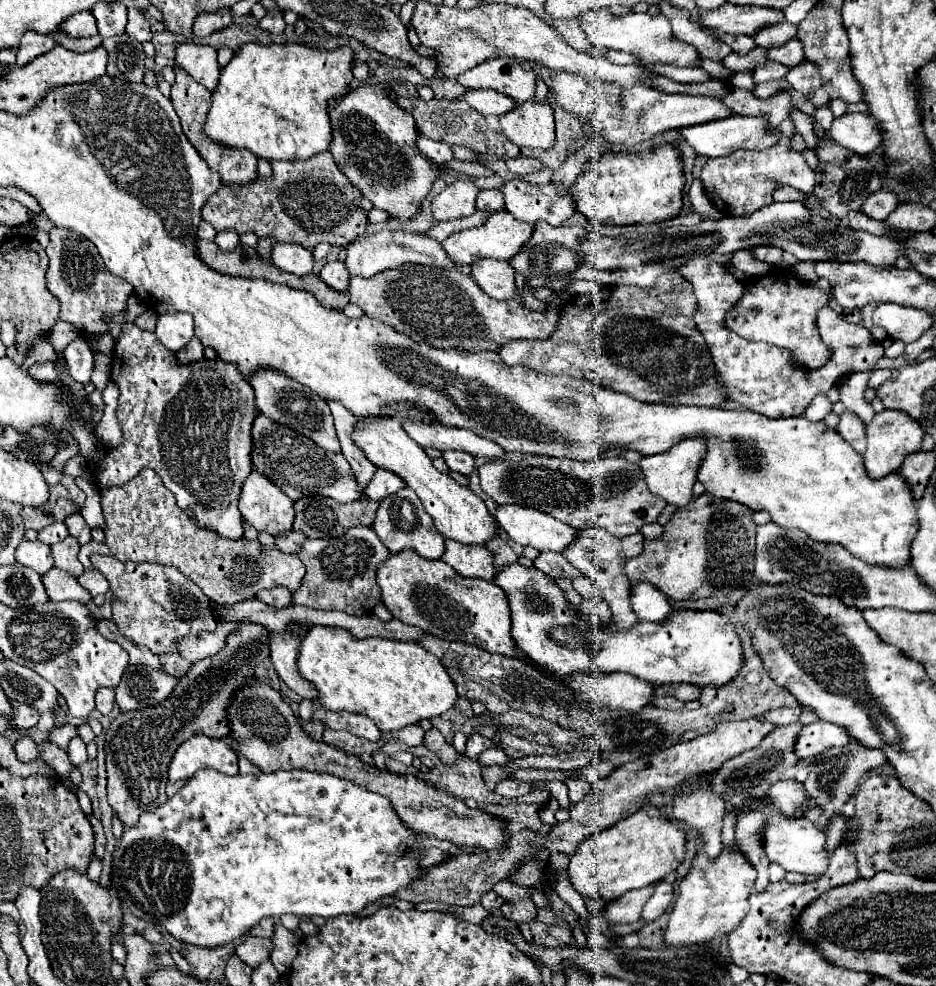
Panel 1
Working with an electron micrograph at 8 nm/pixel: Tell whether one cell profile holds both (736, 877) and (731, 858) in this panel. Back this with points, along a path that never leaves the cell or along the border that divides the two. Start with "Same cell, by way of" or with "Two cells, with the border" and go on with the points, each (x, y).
Same cell, by way of (730, 868)

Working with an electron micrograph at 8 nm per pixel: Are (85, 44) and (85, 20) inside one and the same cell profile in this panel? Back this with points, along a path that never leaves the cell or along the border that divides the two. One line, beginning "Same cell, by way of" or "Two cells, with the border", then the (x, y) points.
Two cells, with the border (59, 32), (65, 33), (68, 37), (71, 38), (90, 38), (95, 37), (99, 34)

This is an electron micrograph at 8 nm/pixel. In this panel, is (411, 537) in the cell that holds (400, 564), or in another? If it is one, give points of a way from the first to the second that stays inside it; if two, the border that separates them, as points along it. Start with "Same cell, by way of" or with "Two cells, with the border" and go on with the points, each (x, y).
Two cells, with the border (391, 554), (401, 554), (404, 551), (412, 550), (415, 554), (420, 555), (420, 557), (424, 559), (441, 559)

